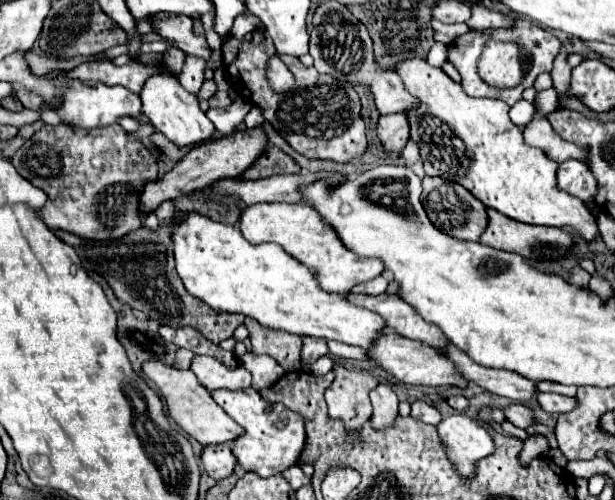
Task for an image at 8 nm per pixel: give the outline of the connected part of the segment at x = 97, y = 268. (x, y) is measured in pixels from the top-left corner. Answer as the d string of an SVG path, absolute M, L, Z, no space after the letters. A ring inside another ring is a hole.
M172 218L164 220L158 230L148 230L146 226L142 226L140 230L134 230L124 238L108 240L108 242L86 240L64 230L56 230L54 234L76 250L76 254L80 256L82 268L88 274L98 274L110 284L110 288L114 290L116 298L122 304L144 312L148 318L160 324L194 326L210 342L220 344L222 340L232 338L234 330L244 322L244 314L224 314L222 310L212 310L208 304L200 302L198 298L186 292L174 268L172 230L168 230L168 222L172 222Z

